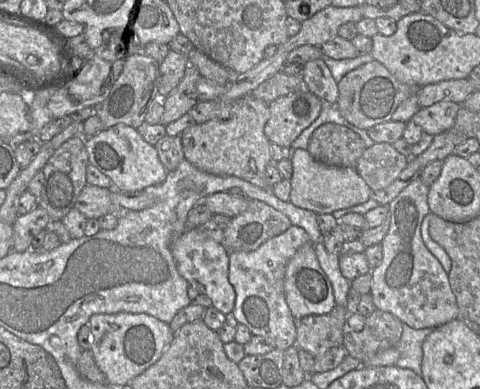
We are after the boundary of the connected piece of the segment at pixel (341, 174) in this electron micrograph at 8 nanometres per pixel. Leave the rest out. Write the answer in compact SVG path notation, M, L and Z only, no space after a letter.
M291 147L289 159L293 166L289 200L297 207L317 214L332 214L335 210L365 203L373 193L355 168L328 166L316 160L307 149L301 148Z

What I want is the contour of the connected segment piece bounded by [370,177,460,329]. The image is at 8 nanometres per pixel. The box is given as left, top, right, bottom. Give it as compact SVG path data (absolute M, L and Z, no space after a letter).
M419 178L412 181L389 204L390 227L382 240L383 258L381 263L371 270L372 284L370 294L376 309L389 312L396 316L402 323L414 329L434 329L459 316L456 298L450 287L448 274L443 269L438 259L425 246L421 235L421 223L429 214L428 204L429 186Z

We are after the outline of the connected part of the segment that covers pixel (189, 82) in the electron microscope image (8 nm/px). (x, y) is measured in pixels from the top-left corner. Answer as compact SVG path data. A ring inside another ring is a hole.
M187 68L179 85L164 101L164 114L160 124L167 126L178 120L199 102L196 85L200 77L196 68Z

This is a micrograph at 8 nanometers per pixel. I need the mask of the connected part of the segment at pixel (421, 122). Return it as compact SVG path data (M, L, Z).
M440 101L431 106L420 108L412 117L425 133L432 136L451 129L461 105L451 101Z

